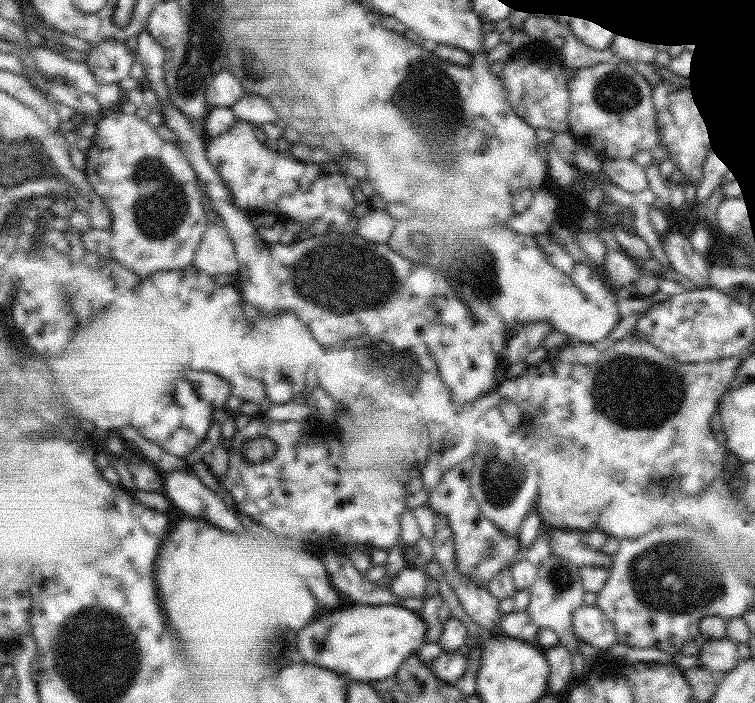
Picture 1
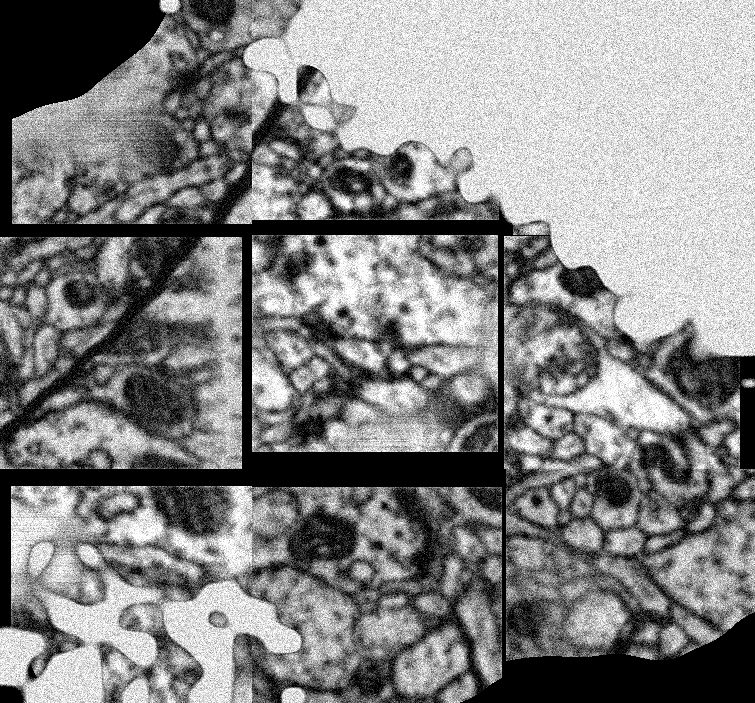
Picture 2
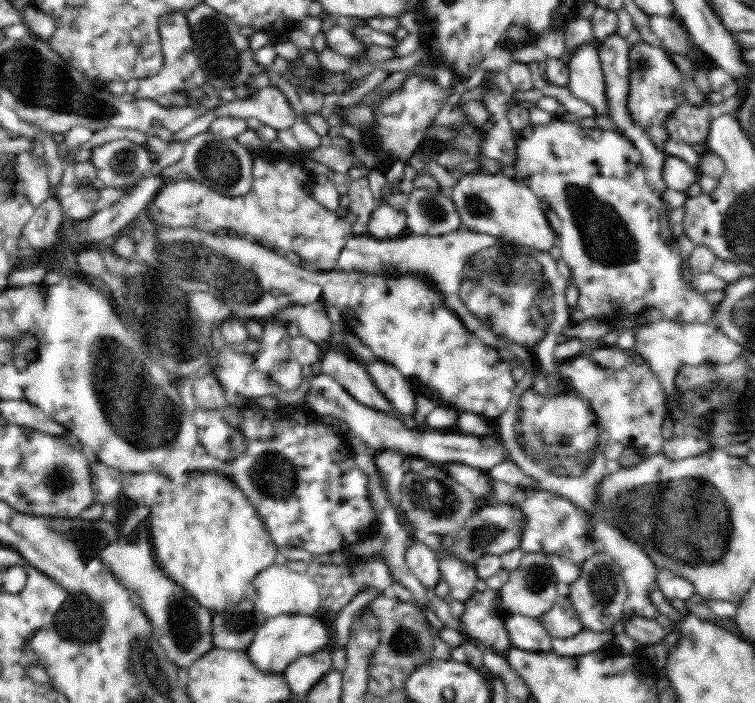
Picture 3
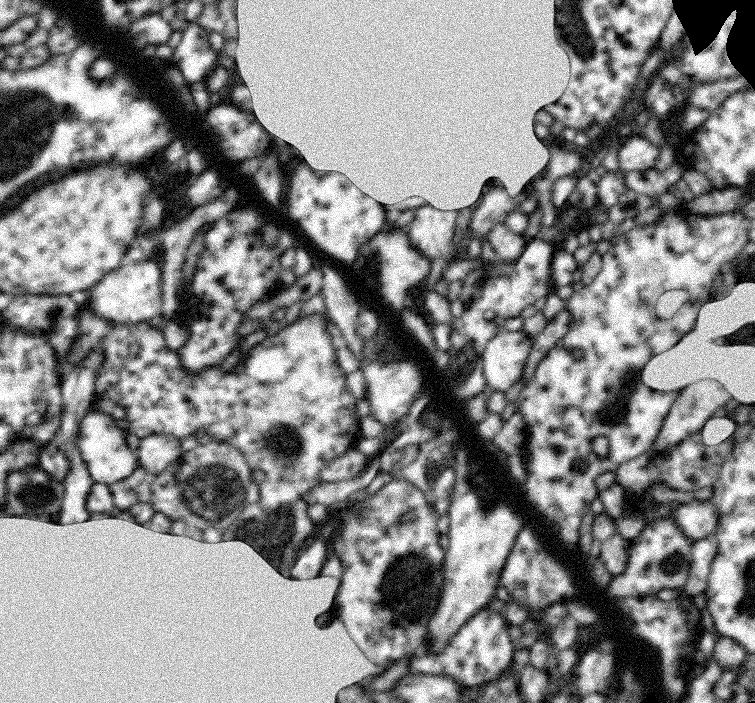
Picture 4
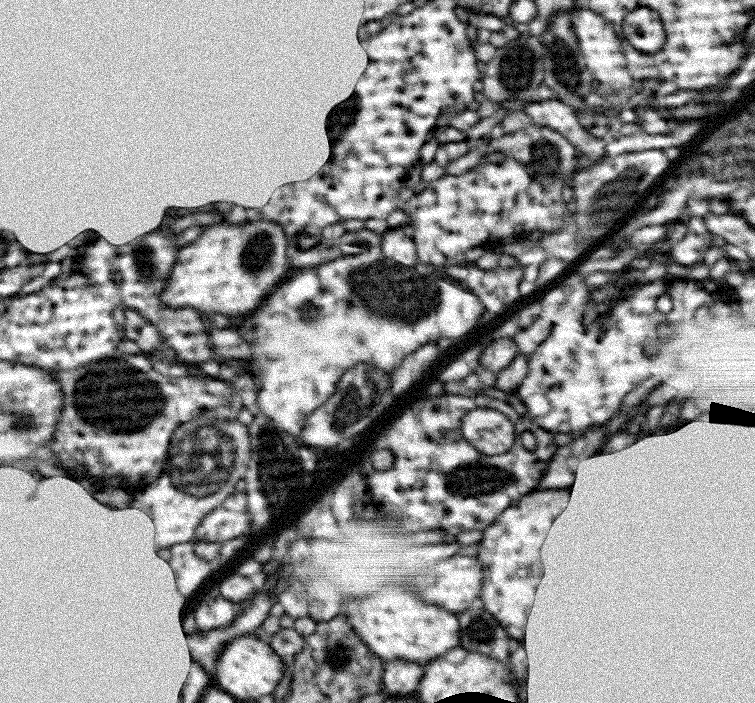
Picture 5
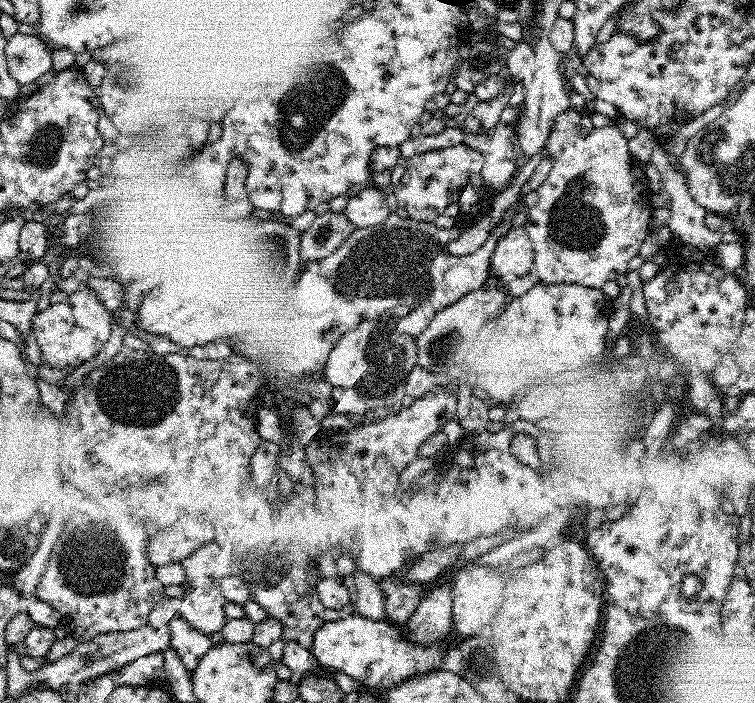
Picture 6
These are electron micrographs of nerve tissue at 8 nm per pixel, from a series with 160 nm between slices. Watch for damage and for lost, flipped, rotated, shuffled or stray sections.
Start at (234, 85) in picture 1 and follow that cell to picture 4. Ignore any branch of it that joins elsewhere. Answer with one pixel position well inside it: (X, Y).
(635, 154)

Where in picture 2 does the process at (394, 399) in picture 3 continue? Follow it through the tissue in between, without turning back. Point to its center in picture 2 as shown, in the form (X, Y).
(371, 355)

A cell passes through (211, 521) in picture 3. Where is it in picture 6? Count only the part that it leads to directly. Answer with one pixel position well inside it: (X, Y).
(549, 614)

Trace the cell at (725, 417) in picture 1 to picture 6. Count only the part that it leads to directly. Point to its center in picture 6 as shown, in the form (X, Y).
(19, 398)

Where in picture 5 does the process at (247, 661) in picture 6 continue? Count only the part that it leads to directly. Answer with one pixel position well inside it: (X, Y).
(247, 668)

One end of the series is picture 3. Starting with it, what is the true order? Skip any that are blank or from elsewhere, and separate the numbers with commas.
3, 2, 5, 1, 6, 4

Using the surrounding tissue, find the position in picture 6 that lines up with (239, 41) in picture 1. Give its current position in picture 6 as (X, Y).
(512, 28)

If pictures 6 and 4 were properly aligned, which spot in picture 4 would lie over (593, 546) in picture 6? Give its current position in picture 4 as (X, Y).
(154, 162)

